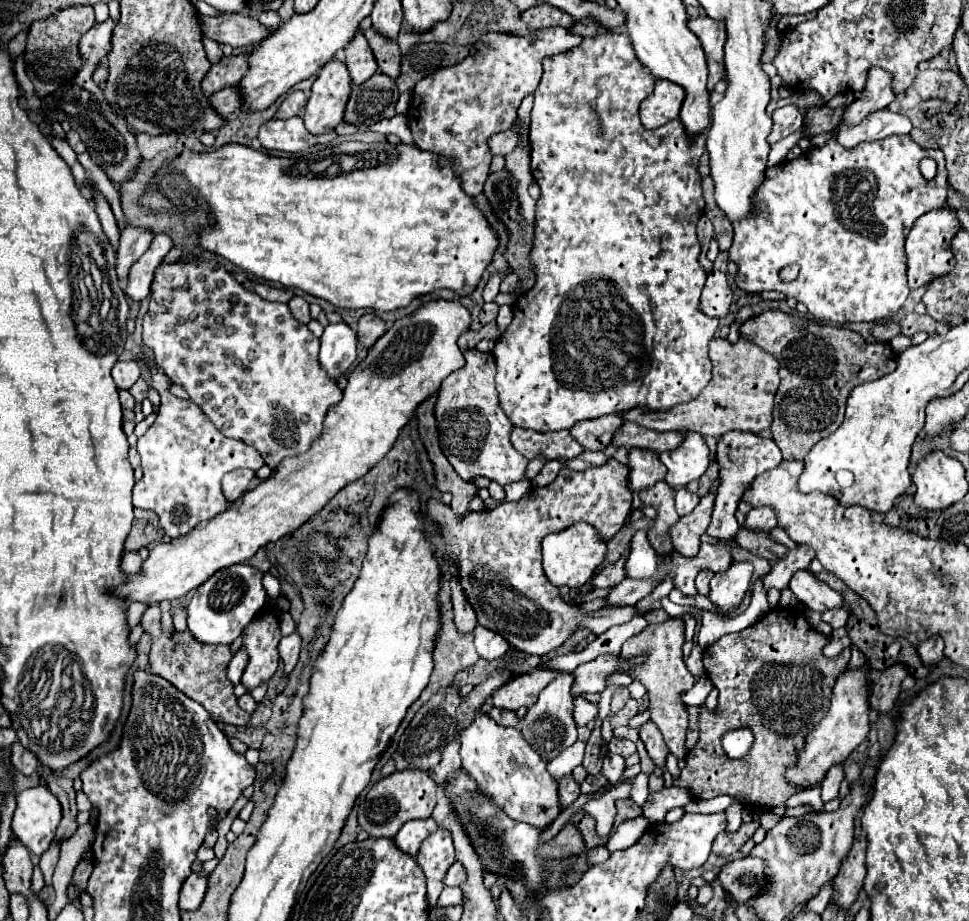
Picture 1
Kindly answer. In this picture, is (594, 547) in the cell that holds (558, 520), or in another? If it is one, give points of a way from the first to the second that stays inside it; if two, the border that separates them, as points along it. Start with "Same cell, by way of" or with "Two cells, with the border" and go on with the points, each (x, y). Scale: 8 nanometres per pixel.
Two cells, with the border (559, 588), (556, 588), (548, 580), (543, 569), (541, 541), (548, 534), (565, 530), (578, 522), (587, 522), (598, 531), (600, 540), (608, 544)

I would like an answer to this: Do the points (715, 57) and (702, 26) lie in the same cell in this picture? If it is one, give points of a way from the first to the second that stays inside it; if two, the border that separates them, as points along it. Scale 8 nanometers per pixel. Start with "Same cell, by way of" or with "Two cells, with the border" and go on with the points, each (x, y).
Same cell, by way of (710, 41)

